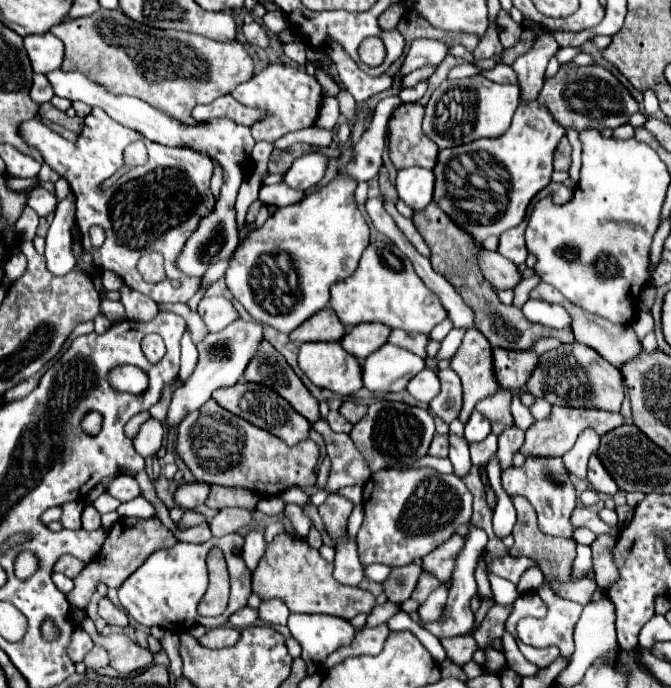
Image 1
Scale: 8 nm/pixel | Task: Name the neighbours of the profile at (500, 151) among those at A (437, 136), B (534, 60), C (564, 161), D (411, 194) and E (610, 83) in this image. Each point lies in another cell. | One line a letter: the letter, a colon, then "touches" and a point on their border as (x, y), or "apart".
A: touches (509, 125)
B: touches (529, 102)
C: touches (555, 151)
D: touches (433, 184)
E: touches (552, 114)

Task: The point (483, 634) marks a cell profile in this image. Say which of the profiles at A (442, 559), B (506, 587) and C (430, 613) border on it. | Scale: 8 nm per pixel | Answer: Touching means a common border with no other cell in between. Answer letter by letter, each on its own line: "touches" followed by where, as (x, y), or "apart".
A: apart
B: touches (504, 605)
C: apart

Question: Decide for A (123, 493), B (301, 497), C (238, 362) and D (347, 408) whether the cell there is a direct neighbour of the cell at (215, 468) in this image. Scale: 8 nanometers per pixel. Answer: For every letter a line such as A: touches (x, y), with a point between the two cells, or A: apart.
A: apart
B: touches (289, 487)
C: touches (187, 415)
D: apart

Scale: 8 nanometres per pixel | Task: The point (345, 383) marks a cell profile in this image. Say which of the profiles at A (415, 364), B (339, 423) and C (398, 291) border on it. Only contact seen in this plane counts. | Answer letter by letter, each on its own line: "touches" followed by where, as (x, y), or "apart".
A: touches (360, 376)
B: apart
C: apart

